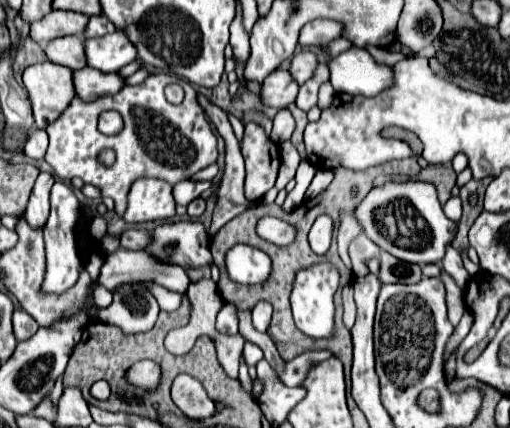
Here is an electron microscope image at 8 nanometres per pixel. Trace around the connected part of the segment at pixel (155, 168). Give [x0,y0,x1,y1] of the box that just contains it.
[45,73,219,217]

